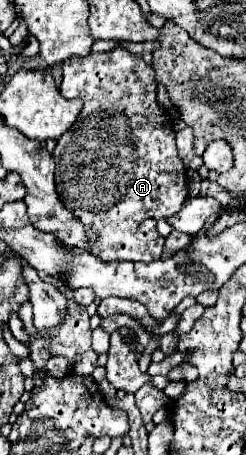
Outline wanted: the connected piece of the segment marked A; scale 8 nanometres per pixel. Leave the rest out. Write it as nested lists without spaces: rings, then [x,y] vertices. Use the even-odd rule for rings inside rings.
[[[117,48],[111,52],[101,52],[101,54],[91,54],[91,56],[71,56],[63,62],[63,82],[61,82],[61,94],[65,98],[81,98],[83,100],[83,108],[79,112],[79,120],[71,126],[71,132],[65,132],[59,140],[57,146],[53,150],[53,160],[57,164],[55,168],[55,184],[57,184],[57,192],[61,196],[63,204],[79,204],[75,208],[75,216],[85,224],[87,234],[91,236],[91,252],[95,256],[99,256],[101,260],[141,260],[141,262],[153,262],[161,258],[163,252],[163,244],[165,238],[157,232],[155,224],[157,218],[165,218],[165,216],[173,216],[181,210],[183,202],[187,200],[187,176],[185,176],[185,166],[181,162],[181,158],[177,156],[177,146],[175,146],[175,130],[171,124],[169,114],[157,104],[157,78],[155,78],[155,70],[153,66],[145,64],[145,60],[137,54],[131,54],[125,48]]]

